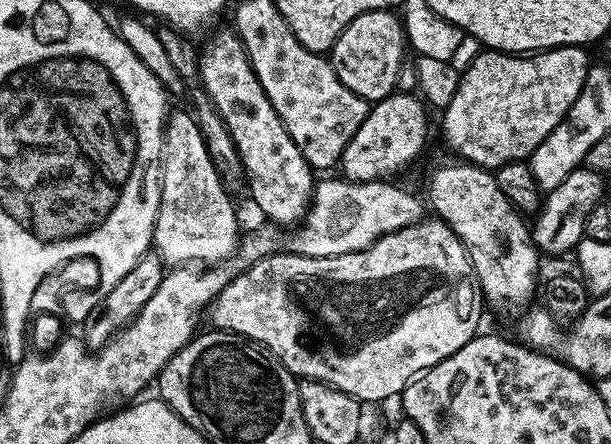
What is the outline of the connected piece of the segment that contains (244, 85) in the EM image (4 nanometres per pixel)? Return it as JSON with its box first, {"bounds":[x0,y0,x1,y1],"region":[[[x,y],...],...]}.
{"bounds":[199,32,316,227],"region":[[[234,32],[212,35],[211,42],[201,49],[199,74],[204,91],[217,107],[221,119],[225,119],[225,127],[229,127],[229,135],[243,164],[246,188],[249,193],[251,189],[256,207],[271,220],[268,222],[279,227],[302,222],[311,204],[316,178],[310,163],[297,151],[297,143],[293,143],[289,131],[285,131],[285,123],[281,123],[277,111],[273,111],[273,103],[269,103],[269,95],[265,95],[245,47]]]}

